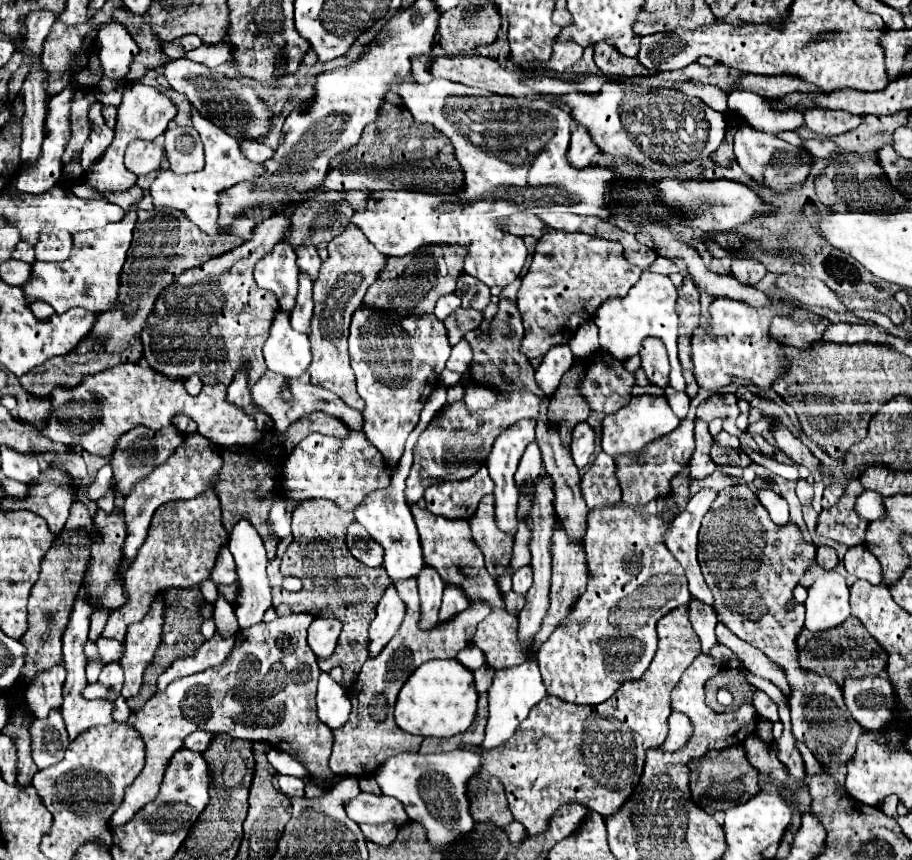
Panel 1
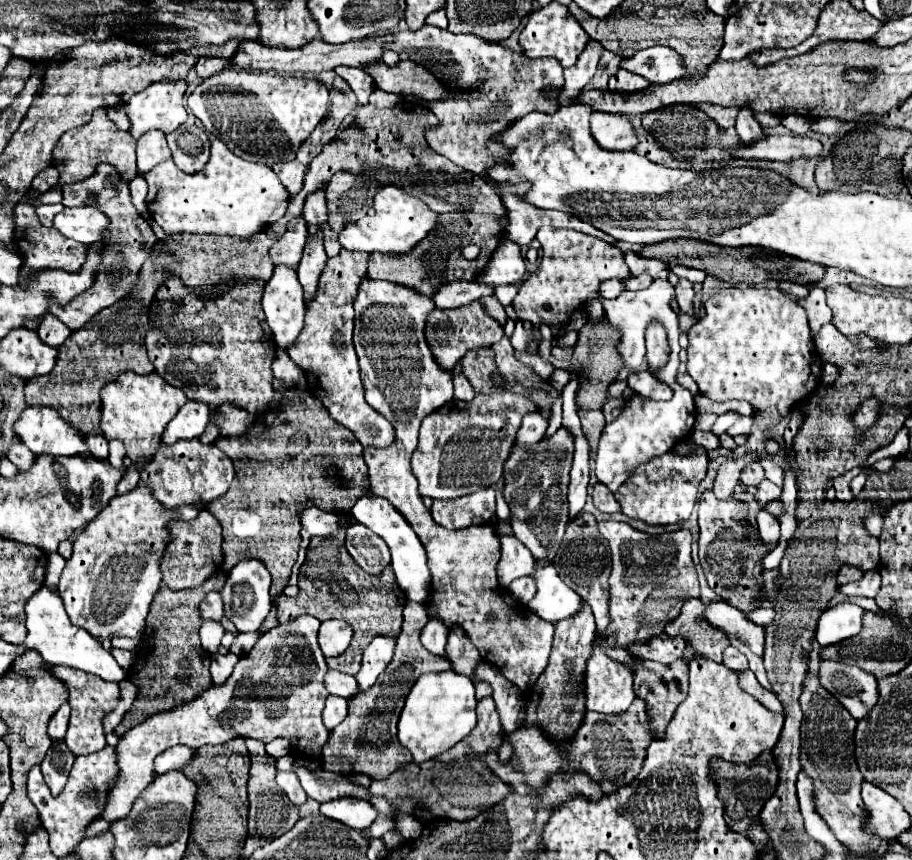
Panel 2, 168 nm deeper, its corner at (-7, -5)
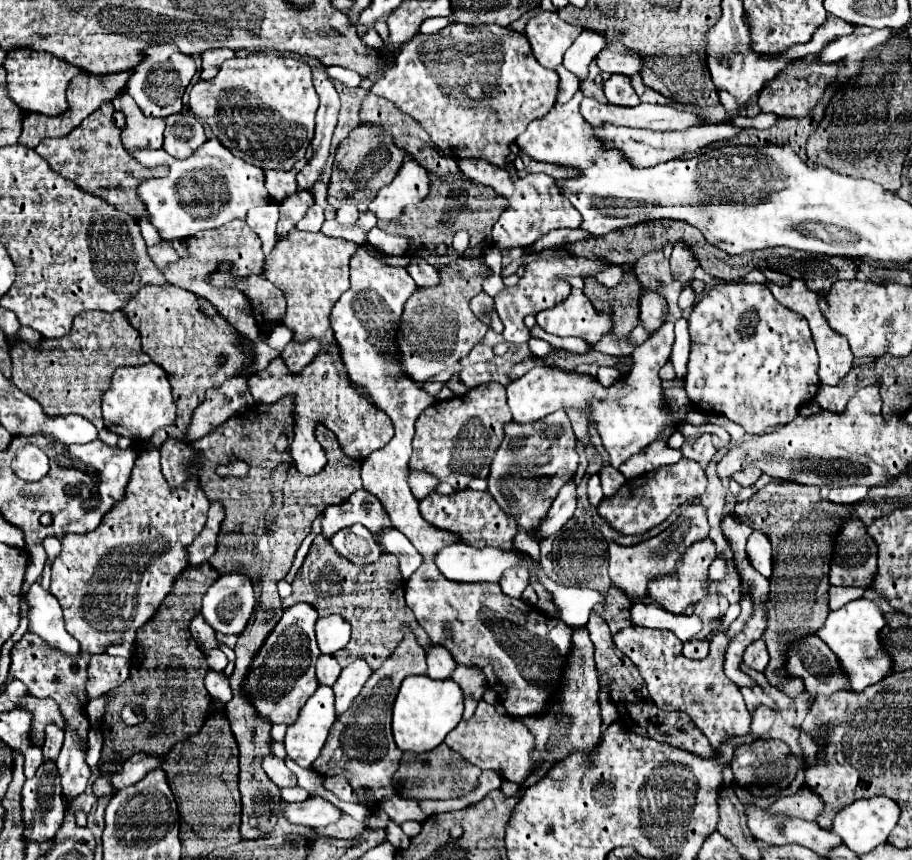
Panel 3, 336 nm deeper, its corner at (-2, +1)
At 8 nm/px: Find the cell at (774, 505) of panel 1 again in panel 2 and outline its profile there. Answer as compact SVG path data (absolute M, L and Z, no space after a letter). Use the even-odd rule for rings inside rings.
M762 509L756 515L756 522L758 531L761 533L761 537L763 537L763 541L769 543L771 549L773 549L775 543L777 543L777 537L780 537L780 529L777 519L769 514L769 511Z

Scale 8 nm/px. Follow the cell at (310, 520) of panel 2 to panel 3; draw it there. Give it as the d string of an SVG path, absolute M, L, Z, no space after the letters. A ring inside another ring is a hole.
M360 489L354 493L348 501L340 505L330 505L322 515L322 533L324 537L332 537L336 531L350 527L354 523L364 525L374 533L374 541L380 543L380 531L390 525L390 517L386 517L386 511L382 509L382 503L378 497L368 493L366 489Z

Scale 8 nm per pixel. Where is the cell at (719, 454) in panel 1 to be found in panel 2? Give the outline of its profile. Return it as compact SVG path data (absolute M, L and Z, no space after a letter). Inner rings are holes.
M759 461L749 463L743 471L741 471L741 481L745 485L759 485L763 481L763 467Z

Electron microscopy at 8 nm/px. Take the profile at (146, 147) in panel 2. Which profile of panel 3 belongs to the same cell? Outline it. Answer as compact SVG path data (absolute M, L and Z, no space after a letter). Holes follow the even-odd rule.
M120 93L114 97L116 111L126 115L126 127L122 129L122 143L126 149L130 147L148 147L148 149L162 149L162 133L164 133L164 119L146 117L136 101L128 93Z

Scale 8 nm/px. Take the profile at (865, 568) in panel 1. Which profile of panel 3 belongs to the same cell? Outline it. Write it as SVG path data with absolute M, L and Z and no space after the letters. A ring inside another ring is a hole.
M830 587L828 595L830 595L830 609L836 611L840 609L842 605L854 601L854 599L860 599L862 597L862 589L858 587Z

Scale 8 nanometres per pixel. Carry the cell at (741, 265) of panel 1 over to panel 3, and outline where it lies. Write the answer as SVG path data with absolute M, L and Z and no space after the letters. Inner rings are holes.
M722 283L708 291L688 317L690 361L684 389L692 405L704 413L726 415L750 435L762 435L798 417L798 409L816 397L818 353L806 319L780 305L770 289L760 283Z

